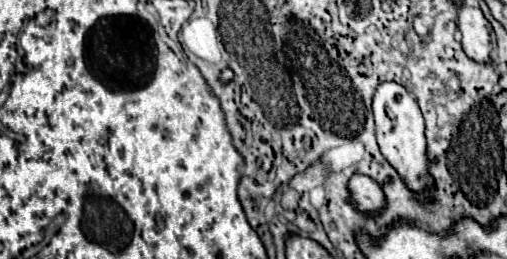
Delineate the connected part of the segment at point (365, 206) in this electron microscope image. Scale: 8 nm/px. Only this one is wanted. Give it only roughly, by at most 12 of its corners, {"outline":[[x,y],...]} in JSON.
{"outline":[[367,175],[347,181],[349,201],[367,217],[387,205],[383,189]]}

